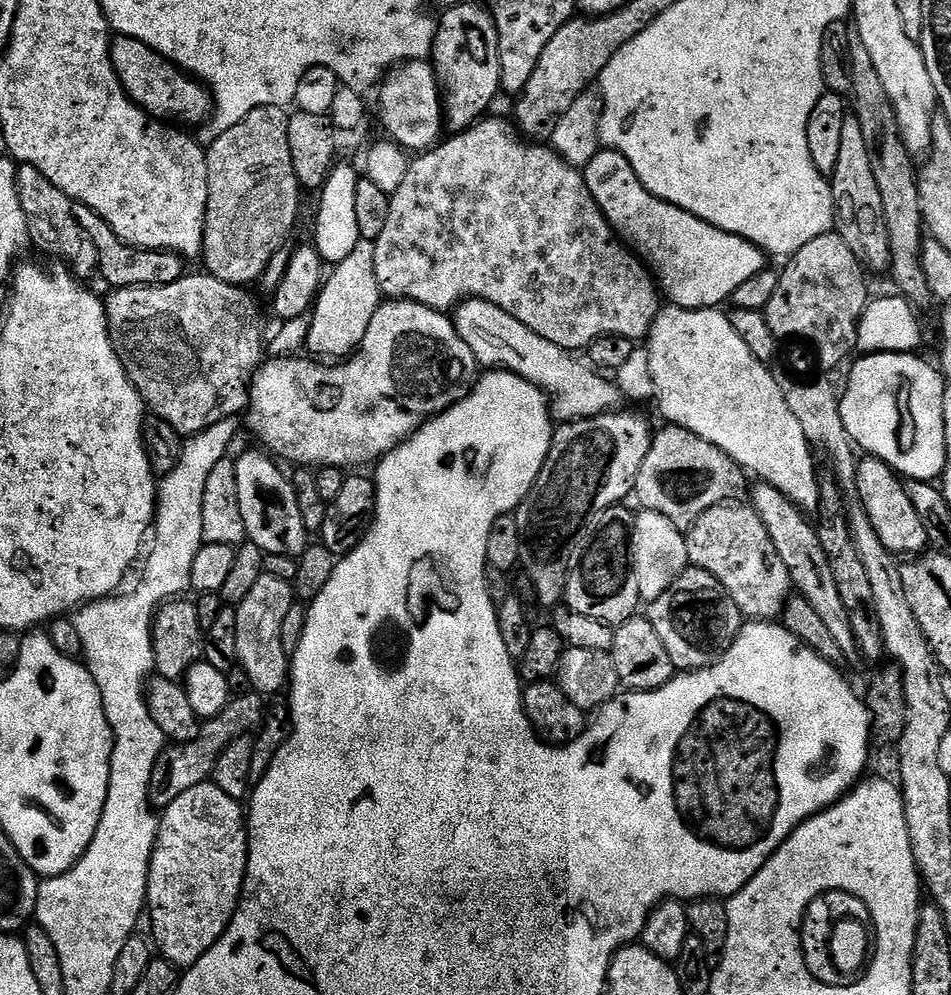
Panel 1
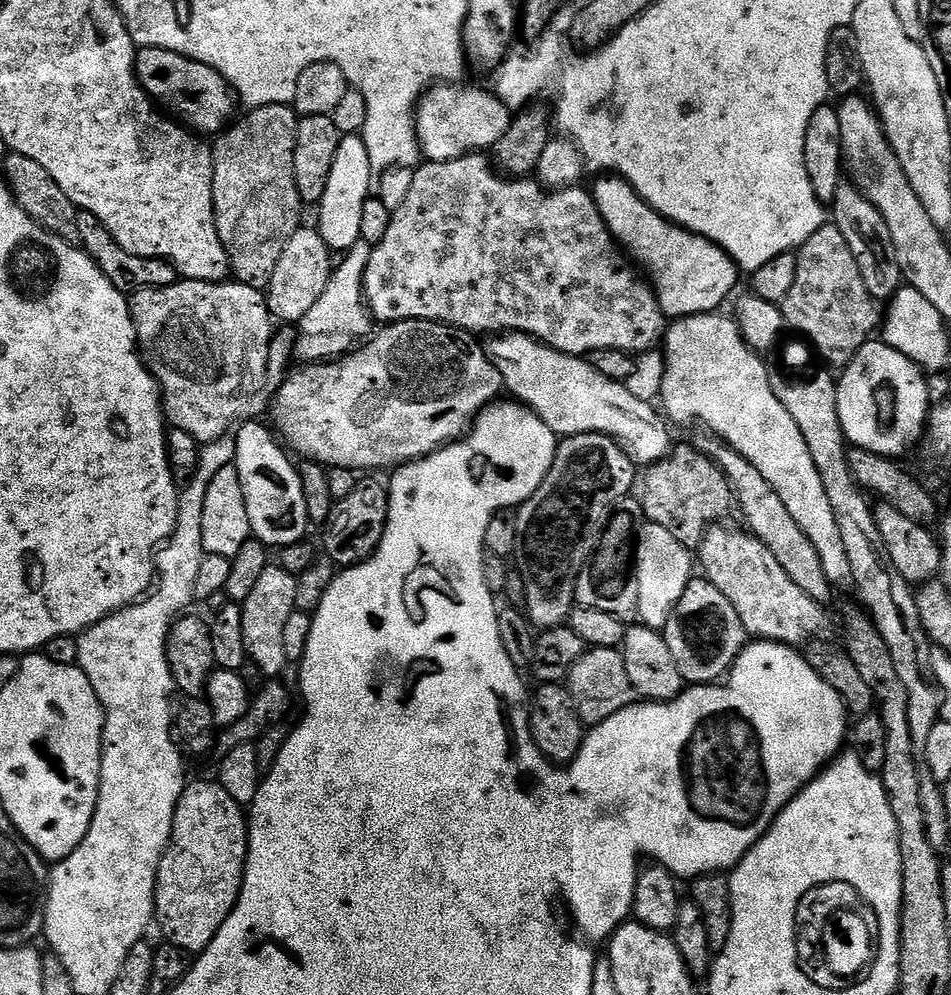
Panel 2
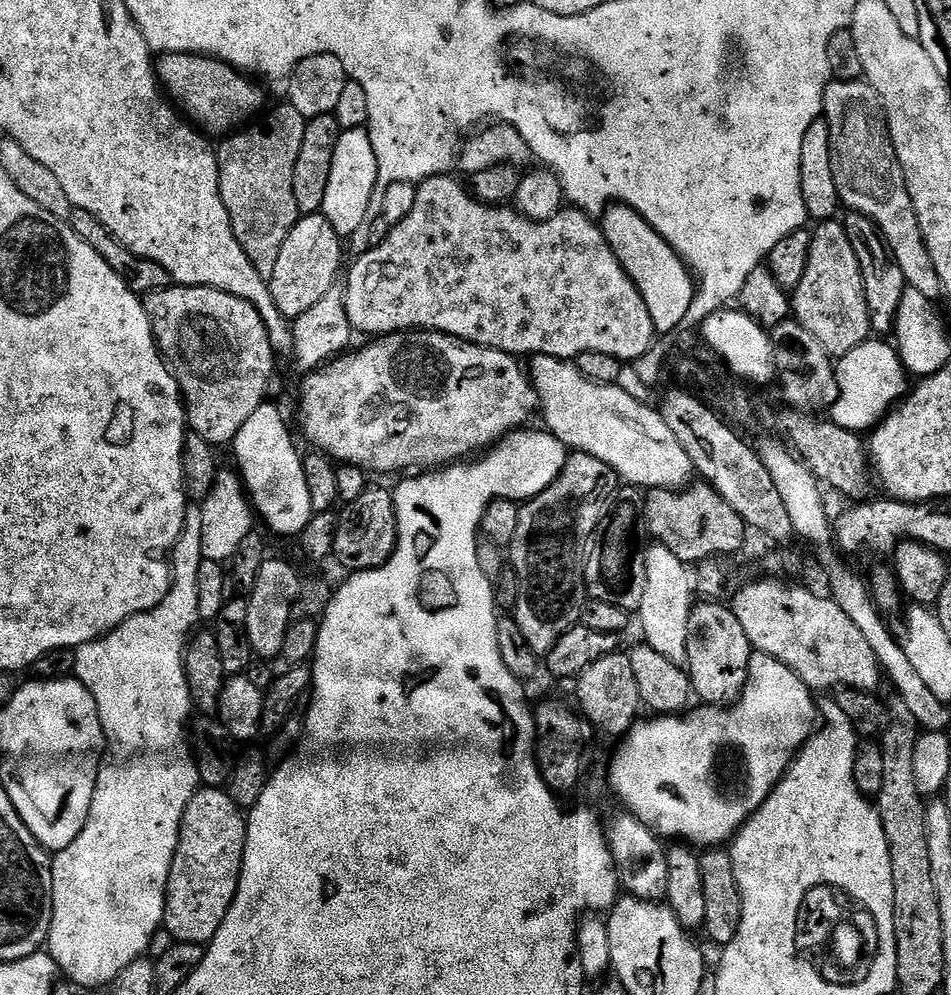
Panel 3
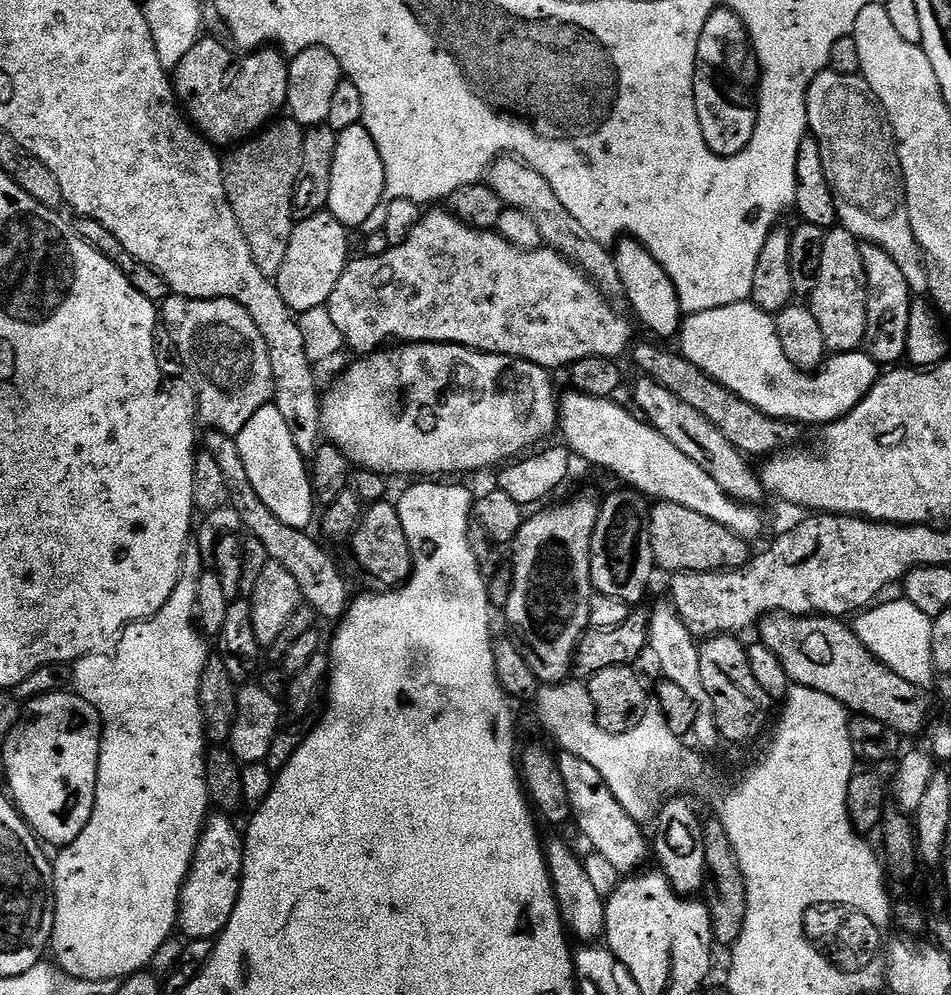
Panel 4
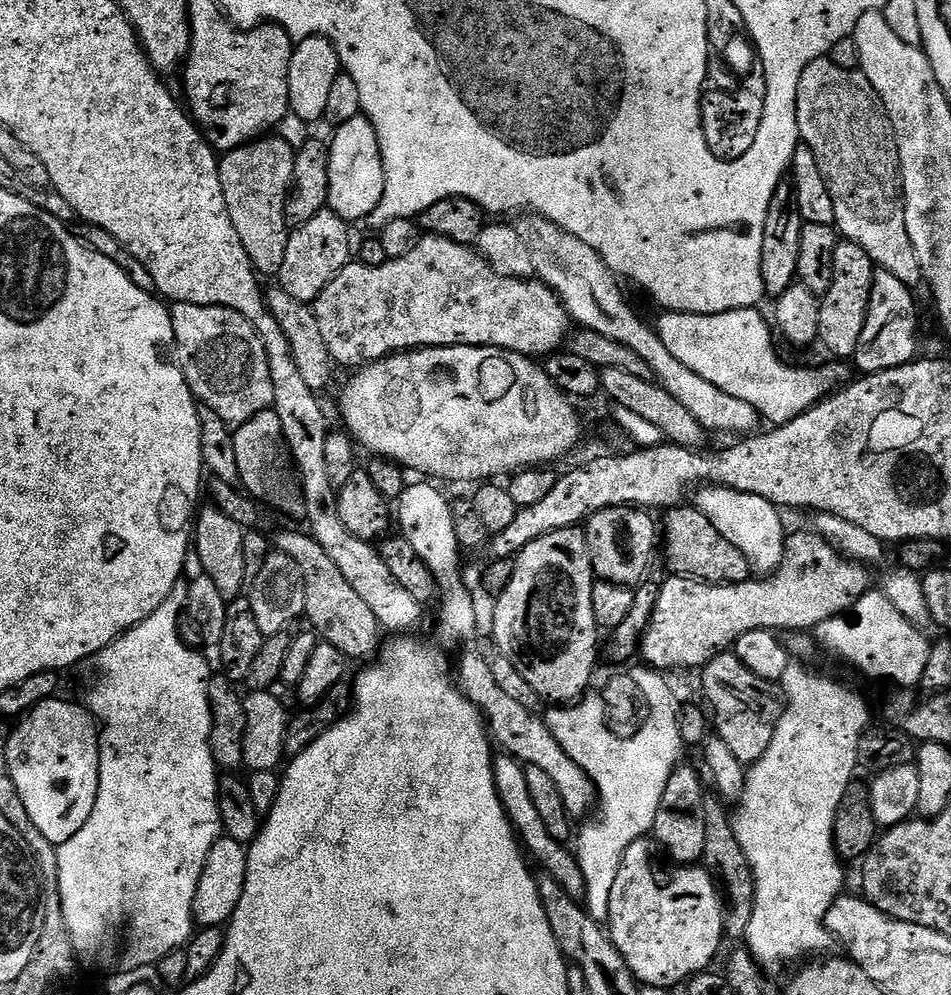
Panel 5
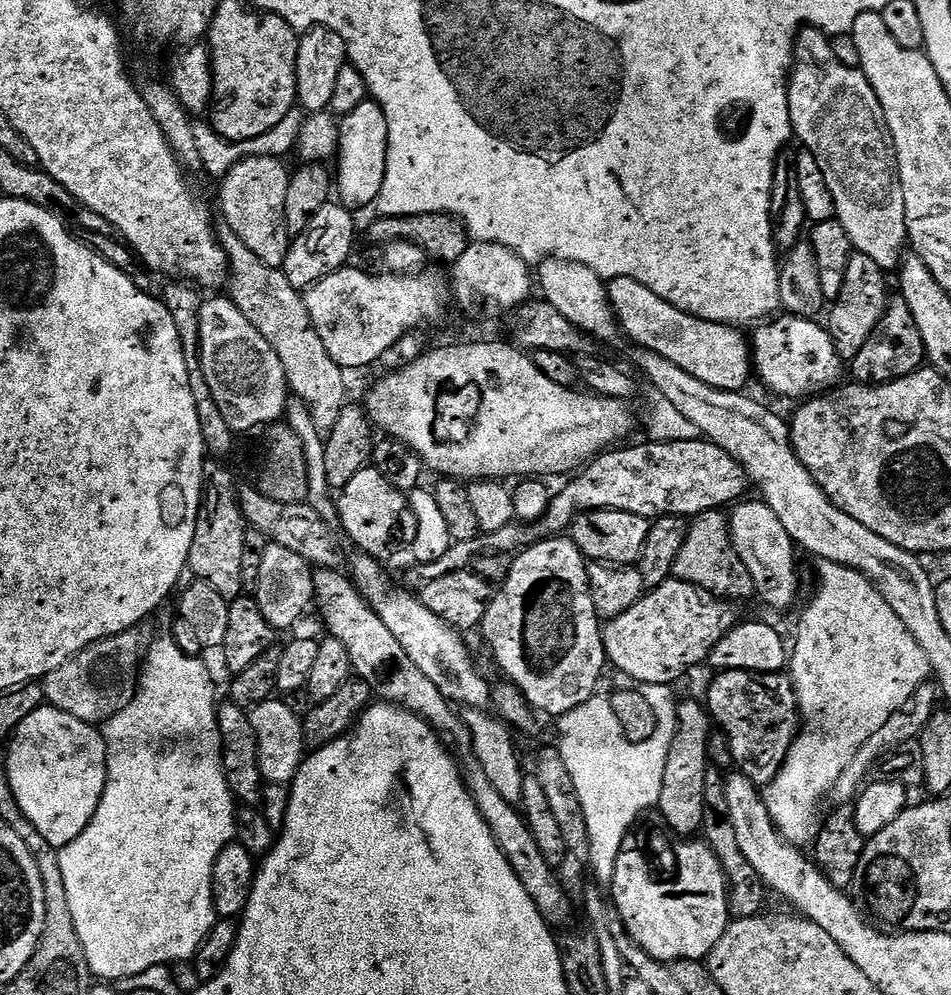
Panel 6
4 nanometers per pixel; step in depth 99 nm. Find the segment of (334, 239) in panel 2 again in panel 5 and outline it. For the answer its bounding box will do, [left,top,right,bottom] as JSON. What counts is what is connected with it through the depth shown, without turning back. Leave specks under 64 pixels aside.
[328,114,384,222]

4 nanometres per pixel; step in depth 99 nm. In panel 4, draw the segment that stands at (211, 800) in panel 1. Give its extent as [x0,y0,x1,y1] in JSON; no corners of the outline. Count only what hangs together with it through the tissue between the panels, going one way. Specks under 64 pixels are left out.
[178,814,244,940]

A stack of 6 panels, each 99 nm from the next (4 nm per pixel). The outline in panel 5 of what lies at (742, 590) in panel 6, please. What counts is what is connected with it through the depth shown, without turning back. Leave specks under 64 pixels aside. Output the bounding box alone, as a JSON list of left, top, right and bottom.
[662,506,750,584]

